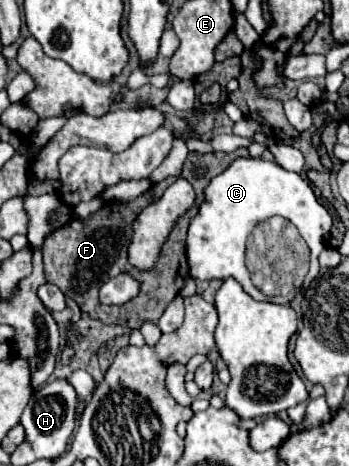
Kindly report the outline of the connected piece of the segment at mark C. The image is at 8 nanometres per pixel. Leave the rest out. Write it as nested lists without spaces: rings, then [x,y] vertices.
[[[235,159],[221,175],[213,177],[205,189],[205,201],[199,205],[197,215],[189,223],[187,235],[187,261],[189,275],[193,279],[211,281],[211,279],[229,279],[233,277],[245,293],[249,293],[255,301],[275,301],[265,297],[251,283],[249,271],[245,267],[245,241],[253,227],[273,215],[289,219],[305,239],[311,249],[310,268],[303,282],[303,288],[319,275],[319,253],[325,247],[325,237],[331,229],[331,215],[323,205],[317,203],[317,197],[311,191],[311,185],[301,179],[297,173],[285,171],[275,161],[263,159]]]

